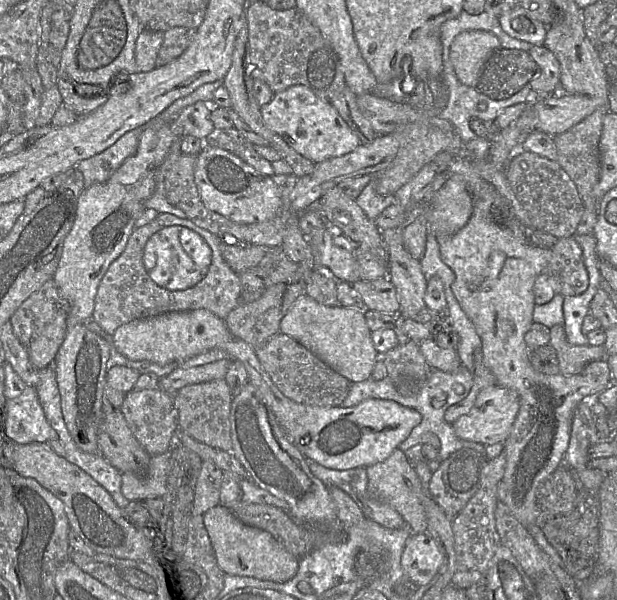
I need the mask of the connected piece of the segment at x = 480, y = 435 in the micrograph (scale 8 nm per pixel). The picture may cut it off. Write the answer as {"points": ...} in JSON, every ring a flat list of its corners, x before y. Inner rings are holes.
{"points":[[499,385,489,386,479,392,468,413,460,416,452,424,456,436,462,440,476,442,484,446,504,443,519,411,518,394]]}

